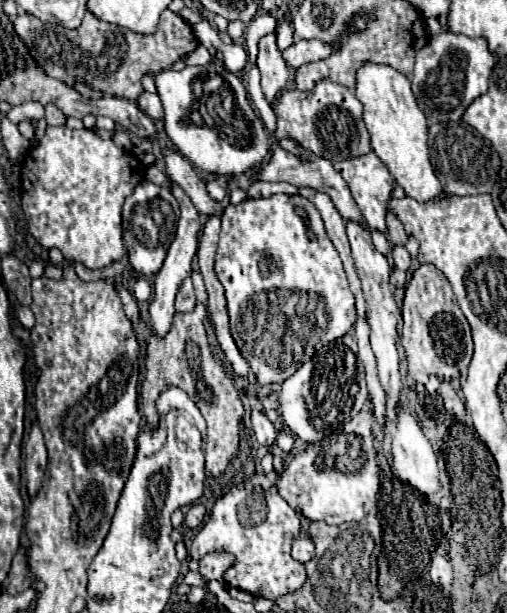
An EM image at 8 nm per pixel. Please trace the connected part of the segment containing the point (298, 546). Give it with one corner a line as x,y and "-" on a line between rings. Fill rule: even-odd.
302,534
298,536
298,540
294,540
292,544
292,558
298,562
308,562
314,556
314,538
310,534

